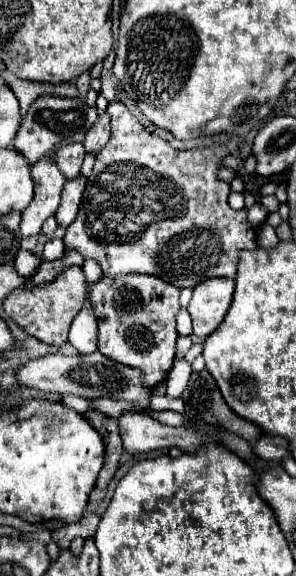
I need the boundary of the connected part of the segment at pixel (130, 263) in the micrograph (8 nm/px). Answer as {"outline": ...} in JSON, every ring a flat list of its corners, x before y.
{"outline":[[111,102,109,108,107,108,107,114,111,118,111,140,107,142,107,146,95,156,95,168,93,168,93,174,91,178,87,180,87,188,85,188,85,194,83,194,83,202,81,202,81,208,79,208,79,214,75,218,75,222,71,222,67,226,67,232,65,232,65,238,63,242,69,246,69,248,75,248,77,252,83,254,83,258,95,258,101,268,103,268,103,274,107,276,119,276,119,274,129,274,129,272,139,272,139,274,153,274,153,276,161,276,161,278,167,278,169,284,175,284,179,288,193,288,197,286,199,282,207,280,207,278,235,278,237,276,237,262,239,262,239,252,241,250,255,250,257,248,257,234,259,234,259,228,255,224,249,222,247,218,247,208,243,210,233,210,229,204,227,204,227,196,231,192,231,186,217,180,217,172,219,172,219,164,221,160,227,156,227,150,223,146,209,146,209,148,193,148,193,150,173,150,163,138,147,132,139,122,137,118,123,106,123,102]]}

